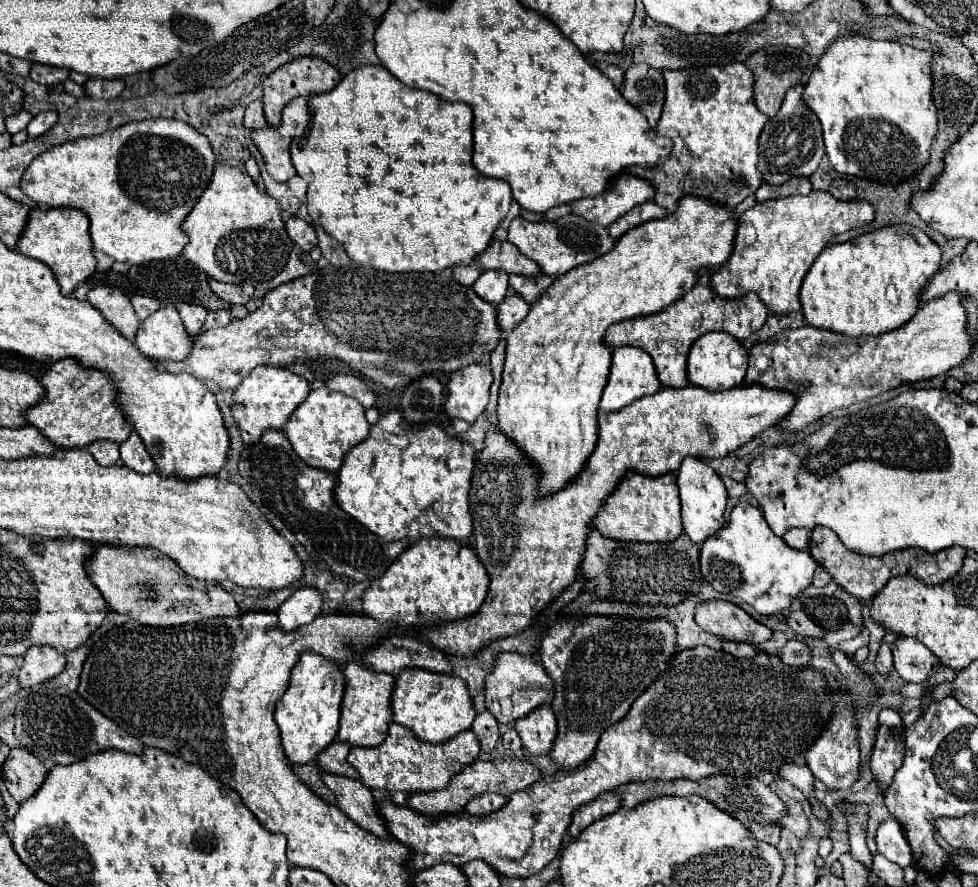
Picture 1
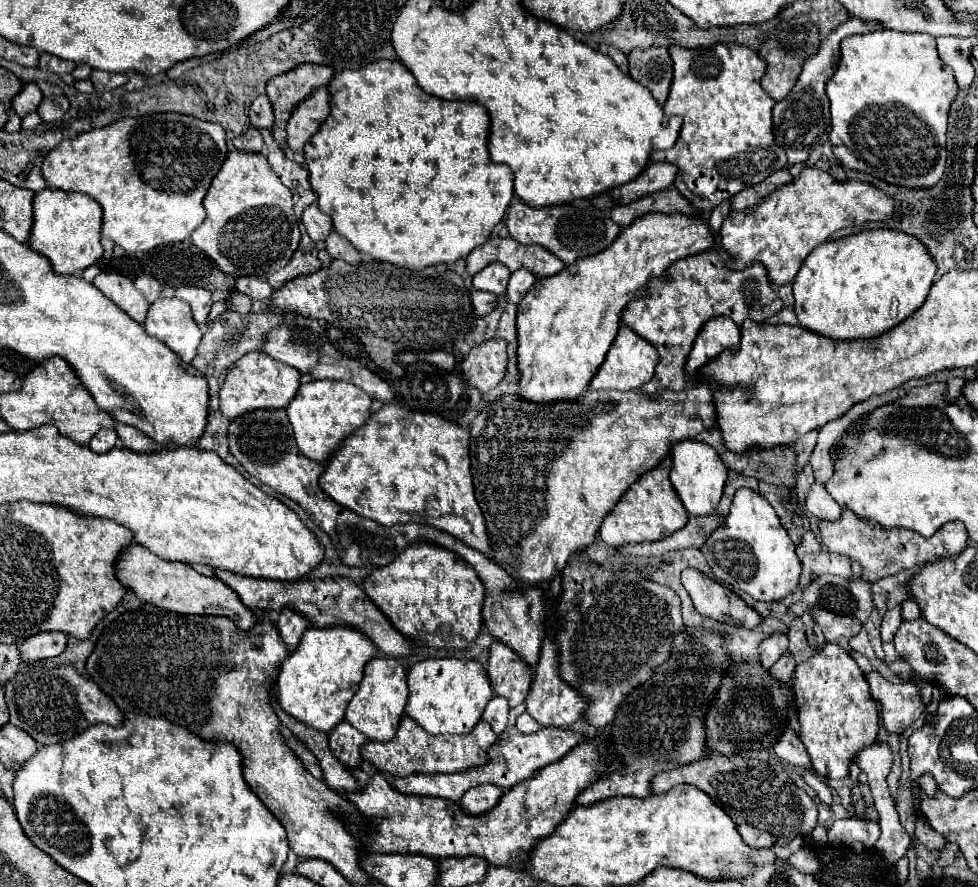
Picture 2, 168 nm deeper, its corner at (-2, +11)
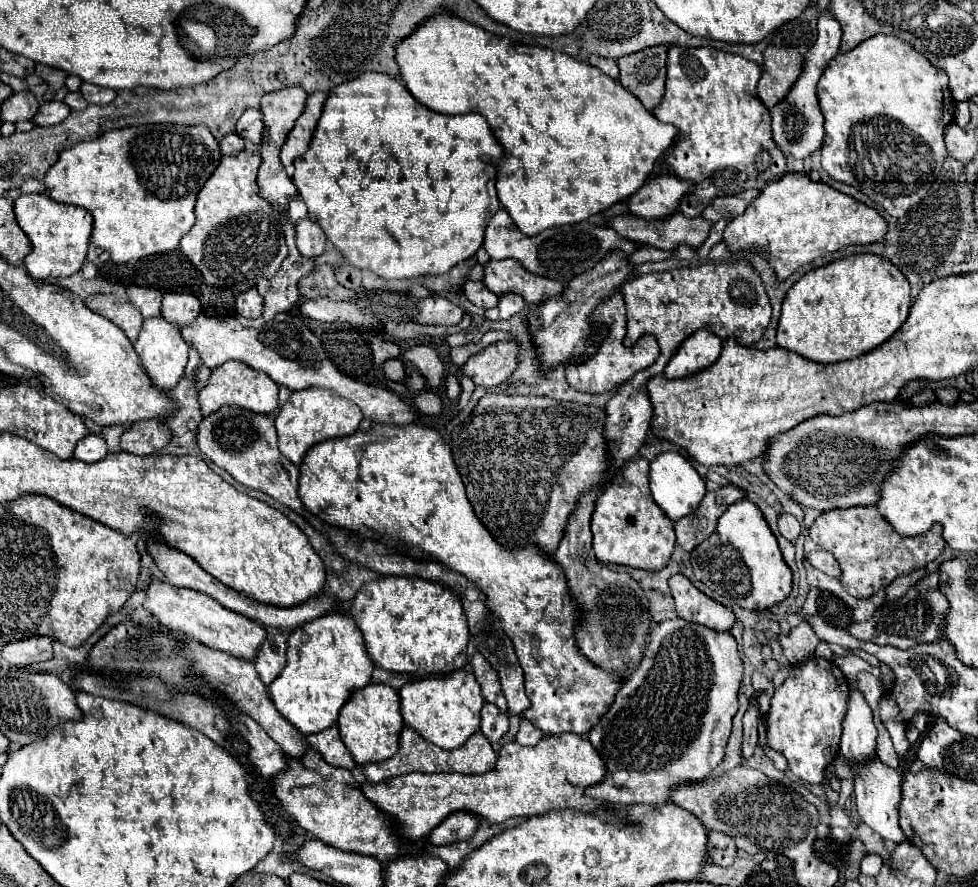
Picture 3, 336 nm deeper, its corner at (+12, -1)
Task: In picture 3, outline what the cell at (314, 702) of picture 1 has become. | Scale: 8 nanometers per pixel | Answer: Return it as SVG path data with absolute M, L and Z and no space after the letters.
M328 612L290 632L282 674L268 686L278 712L304 736L330 728L350 694L370 684L374 664L368 658L362 632L348 612Z

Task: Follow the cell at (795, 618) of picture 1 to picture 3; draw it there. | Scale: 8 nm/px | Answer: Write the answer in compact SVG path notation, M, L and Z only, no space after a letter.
M908 588L908 592L902 598L878 608L870 620L852 624L848 628L848 632L862 642L874 642L880 646L896 646L896 648L906 650L916 644L922 644L922 642L942 640L942 628L946 626L948 610L950 610L950 602L940 592L940 588L936 588L936 590Z

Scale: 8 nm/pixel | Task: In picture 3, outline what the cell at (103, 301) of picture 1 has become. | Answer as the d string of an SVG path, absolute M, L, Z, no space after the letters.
M94 294L86 300L86 306L90 310L98 312L100 316L108 318L116 326L120 326L126 332L126 336L130 338L130 342L136 342L144 318L130 302L120 302L112 294Z

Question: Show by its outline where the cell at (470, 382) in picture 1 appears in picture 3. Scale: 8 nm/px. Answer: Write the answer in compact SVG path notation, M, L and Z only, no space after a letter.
M496 342L482 352L468 358L462 372L474 380L476 386L492 388L506 382L518 368L518 344L516 342Z

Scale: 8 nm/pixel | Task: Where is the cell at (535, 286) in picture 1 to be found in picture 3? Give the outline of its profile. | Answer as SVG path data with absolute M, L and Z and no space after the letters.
M504 294L504 296L500 296L498 306L486 310L486 318L488 320L508 320L514 314L522 312L524 308L526 308L526 302L522 300L522 296L518 296L518 294Z

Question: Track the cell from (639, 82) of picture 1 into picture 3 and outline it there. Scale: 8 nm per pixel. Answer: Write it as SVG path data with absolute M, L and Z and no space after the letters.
M658 44L618 58L620 84L628 88L648 110L654 110L664 94L668 46Z

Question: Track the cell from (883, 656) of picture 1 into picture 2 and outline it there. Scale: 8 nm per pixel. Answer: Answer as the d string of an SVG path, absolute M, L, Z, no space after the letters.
M900 606L888 610L882 618L882 628L880 628L880 634L882 634L882 642L892 642L898 626L902 624L902 618L900 618Z

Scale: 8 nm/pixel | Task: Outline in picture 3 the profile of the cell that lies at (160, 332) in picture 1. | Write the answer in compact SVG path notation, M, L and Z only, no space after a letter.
M162 316L144 320L140 336L134 342L134 350L140 356L142 366L144 366L146 374L150 376L150 380L156 388L170 392L178 384L178 380L184 376L184 368L186 368L186 362L188 362L188 346L180 336L178 326L170 324Z

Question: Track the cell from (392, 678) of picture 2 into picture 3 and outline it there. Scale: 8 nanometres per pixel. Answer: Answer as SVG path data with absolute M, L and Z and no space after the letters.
M368 684L362 690L356 690L340 710L338 728L342 742L360 766L366 762L382 762L390 758L398 750L398 736L404 728L398 692L388 684Z

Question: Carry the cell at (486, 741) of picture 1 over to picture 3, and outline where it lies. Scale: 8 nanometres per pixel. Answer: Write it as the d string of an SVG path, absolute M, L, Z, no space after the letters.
M486 702L484 708L482 708L482 726L480 726L480 730L492 744L496 744L508 732L508 716L504 712L500 712L498 706Z

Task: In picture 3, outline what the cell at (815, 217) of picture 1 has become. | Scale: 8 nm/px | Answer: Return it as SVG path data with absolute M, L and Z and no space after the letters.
M790 172L784 174L780 180L770 182L762 188L760 196L752 200L752 204L746 208L744 214L736 216L724 230L724 244L730 250L742 250L742 248L760 248L774 268L778 280L786 280L790 274L794 274L800 266L822 258L826 254L838 252L840 248L846 248L850 244L872 244L882 242L888 232L886 220L870 206L856 202L852 196L846 196L834 188L830 188L824 182L814 182L806 172Z

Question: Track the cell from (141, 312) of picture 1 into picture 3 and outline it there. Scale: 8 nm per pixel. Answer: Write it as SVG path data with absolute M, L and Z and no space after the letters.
M130 286L126 290L128 300L140 310L144 318L160 316L160 304L162 304L162 294L154 288L148 286Z

